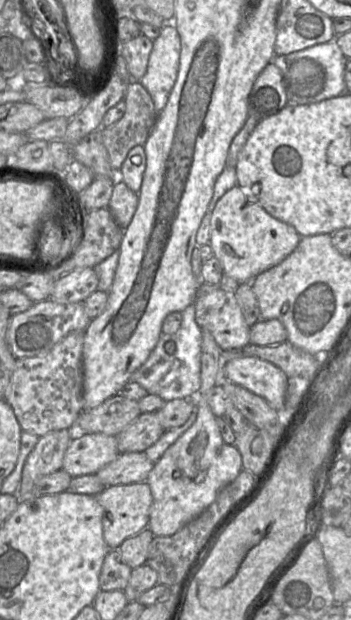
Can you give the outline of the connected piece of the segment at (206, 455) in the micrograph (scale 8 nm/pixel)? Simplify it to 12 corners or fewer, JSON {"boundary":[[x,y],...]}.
{"boundary":[[202,330],[197,419],[150,472],[148,528],[172,536],[243,470],[206,394],[221,352]]}

